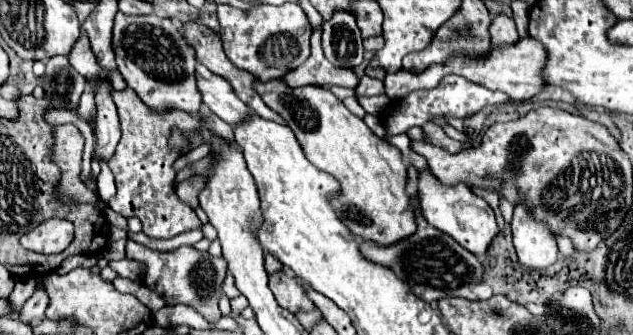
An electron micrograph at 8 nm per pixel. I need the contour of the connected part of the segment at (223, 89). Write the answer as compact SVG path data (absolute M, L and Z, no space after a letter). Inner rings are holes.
M199 66L195 70L195 78L197 78L197 88L201 92L201 100L203 104L207 104L207 108L217 114L221 120L225 120L227 124L237 124L237 120L241 120L241 116L247 116L251 110L235 96L233 88L229 86L229 82L217 74L213 74L211 70L207 70L205 66Z

